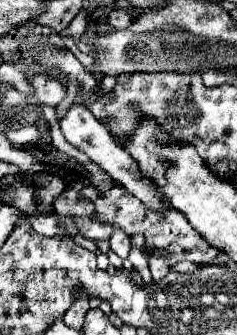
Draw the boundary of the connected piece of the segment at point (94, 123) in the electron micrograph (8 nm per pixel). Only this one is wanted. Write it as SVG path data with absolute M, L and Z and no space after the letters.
M73 105L67 115L63 117L63 121L59 121L59 127L61 127L61 133L63 137L73 145L77 147L79 151L83 151L93 163L97 163L107 175L111 175L119 185L123 185L131 195L135 195L137 199L145 201L145 205L153 207L153 209L161 209L163 203L163 195L155 189L155 185L141 175L139 171L139 165L135 163L135 159L125 153L125 149L111 137L111 133L107 131L105 125L101 125L83 105Z

